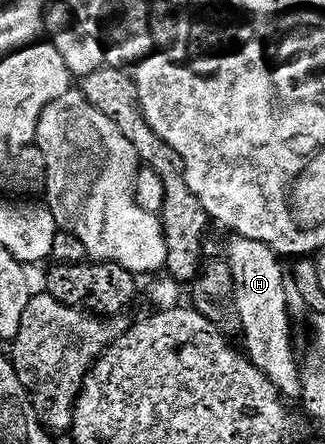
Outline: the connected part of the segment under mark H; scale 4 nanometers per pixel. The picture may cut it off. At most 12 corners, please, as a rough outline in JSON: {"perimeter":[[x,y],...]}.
{"perimeter":[[233,237],[226,259],[246,356],[303,397],[281,257]]}

